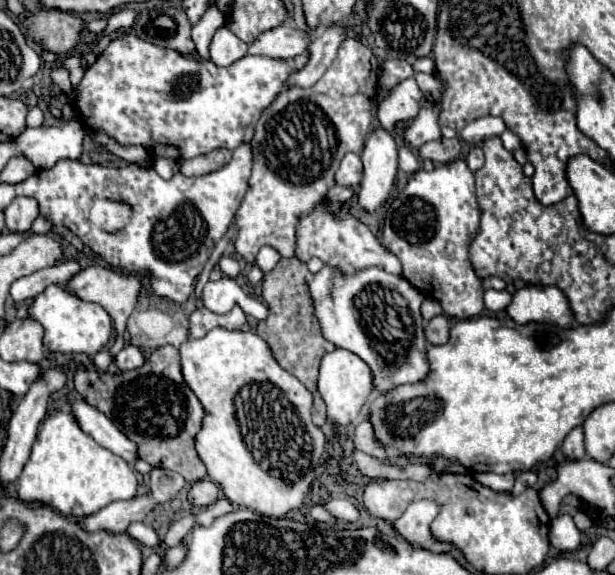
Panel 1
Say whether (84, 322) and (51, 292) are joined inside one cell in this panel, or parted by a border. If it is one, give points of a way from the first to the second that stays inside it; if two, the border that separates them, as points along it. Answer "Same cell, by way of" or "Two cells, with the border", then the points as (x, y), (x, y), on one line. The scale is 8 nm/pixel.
Same cell, by way of (63, 324)

